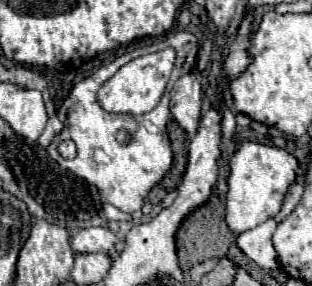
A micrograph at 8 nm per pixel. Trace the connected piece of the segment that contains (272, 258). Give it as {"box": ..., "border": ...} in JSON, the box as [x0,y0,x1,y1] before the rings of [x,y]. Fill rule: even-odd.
{"box":[238,220,278,270],"border":[[[266,220],[264,224],[246,230],[238,236],[238,246],[240,250],[254,260],[258,266],[262,266],[264,270],[272,270],[278,268],[278,256],[276,250],[272,246],[272,234],[276,230],[276,222],[274,220]]]}

